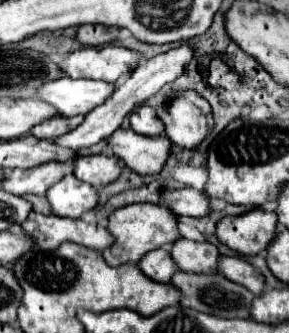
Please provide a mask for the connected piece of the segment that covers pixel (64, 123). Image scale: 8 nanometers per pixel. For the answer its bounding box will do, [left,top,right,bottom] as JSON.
[32,116,84,140]

